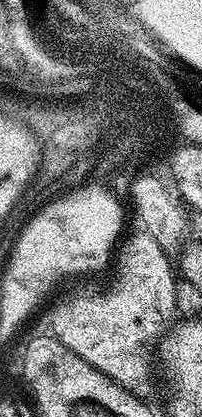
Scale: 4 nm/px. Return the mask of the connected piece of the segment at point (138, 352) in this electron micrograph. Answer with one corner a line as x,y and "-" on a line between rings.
144,232
137,233
130,239
127,237
117,251
116,265
121,268
122,274
112,278
112,281
118,285
118,290
114,290
114,298
110,298
110,302
74,302
70,310
58,310
58,322
59,333
62,334
63,341
66,342
68,348
72,348
73,353
88,362
94,362
95,366
100,366
106,376
116,384
120,384
125,390
141,395
142,389
150,382
154,345
166,329
167,331
171,329
170,321
178,314
177,290
180,286
177,281
174,282
176,270
175,267
174,270
170,267
171,255
166,254
164,248
160,248
160,244
152,240
152,236

